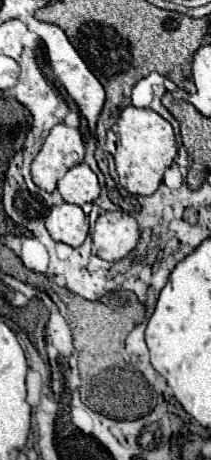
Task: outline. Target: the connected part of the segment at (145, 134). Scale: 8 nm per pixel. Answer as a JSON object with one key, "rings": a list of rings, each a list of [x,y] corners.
{"rings":[[[124,107],[118,119],[120,129],[120,147],[114,155],[116,171],[120,177],[120,185],[132,195],[152,195],[162,183],[164,171],[174,163],[176,157],[176,137],[172,125],[162,119],[152,109],[136,109]]]}

